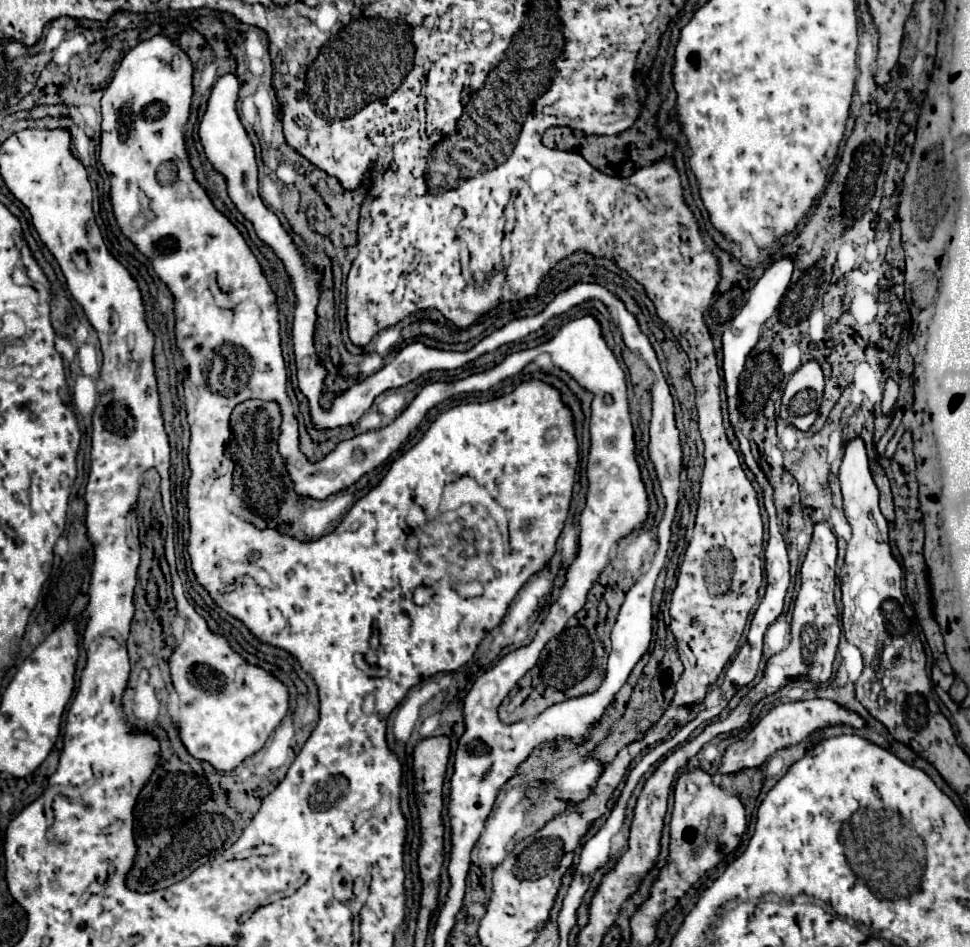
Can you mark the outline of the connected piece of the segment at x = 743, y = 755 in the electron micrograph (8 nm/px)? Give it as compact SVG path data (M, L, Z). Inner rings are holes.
M822 698L778 704L778 706L774 706L772 710L766 712L766 716L746 734L746 738L742 738L742 740L738 740L738 742L734 742L726 748L718 772L738 772L742 768L756 768L768 756L772 756L776 750L798 744L808 734L812 734L814 730L818 730L822 726L828 726L828 724L848 724L852 728L860 728L860 716L856 712L840 708L832 700L822 700Z

